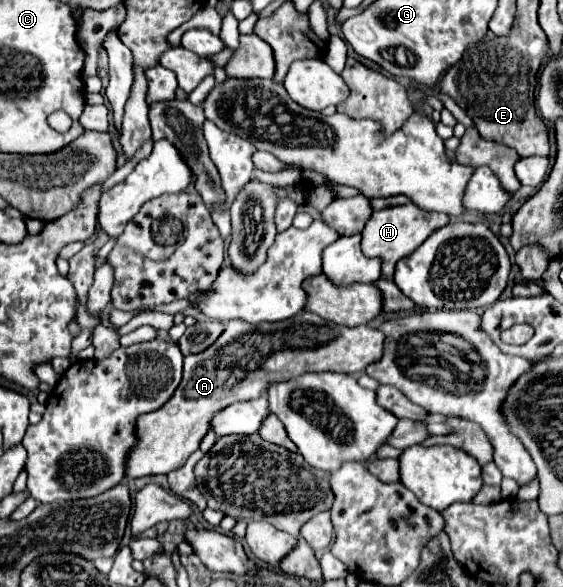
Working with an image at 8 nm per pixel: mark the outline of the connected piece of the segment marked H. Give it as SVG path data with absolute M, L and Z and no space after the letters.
M404 204L404 206L392 206L384 208L378 212L372 212L368 218L364 230L362 230L362 252L370 258L380 258L382 260L382 276L392 280L394 276L394 266L400 258L408 256L414 252L434 230L446 226L450 220L442 212L430 212L422 210L416 204Z

